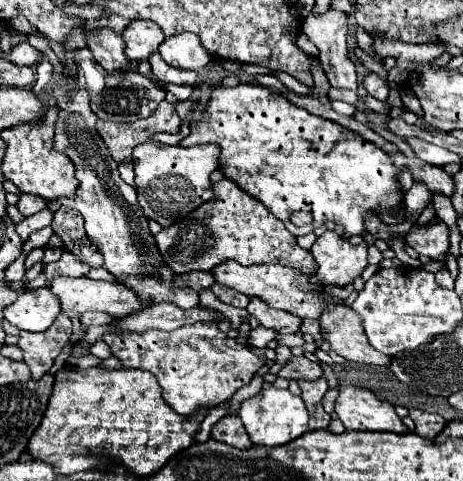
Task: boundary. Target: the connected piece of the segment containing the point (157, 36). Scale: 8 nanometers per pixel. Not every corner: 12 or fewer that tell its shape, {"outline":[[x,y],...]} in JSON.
{"outline":[[135,21],[123,33],[133,63],[157,53],[165,35],[151,21]]}

